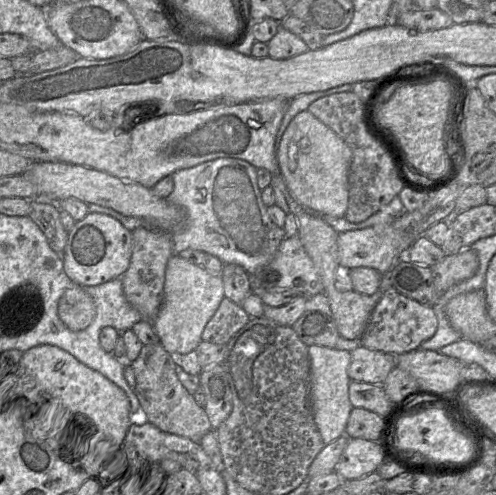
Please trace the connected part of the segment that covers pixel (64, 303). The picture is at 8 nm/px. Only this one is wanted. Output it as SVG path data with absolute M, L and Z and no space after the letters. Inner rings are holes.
M74 283L59 299L58 316L69 330L82 331L96 317L94 300L83 286Z

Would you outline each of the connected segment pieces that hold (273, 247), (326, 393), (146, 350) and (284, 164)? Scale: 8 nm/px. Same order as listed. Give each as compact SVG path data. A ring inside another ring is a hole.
M222 157L178 170L171 175L174 189L165 199L182 207L188 217L187 228L181 233L171 234L174 254L188 248L205 251L218 257L224 264L242 266L247 273L252 273L273 260L286 233L268 214L261 196L262 190L258 186L256 170L256 167L245 160Z
M319 345L308 347L311 373L311 400L315 424L324 444L328 444L345 434L347 421L353 408L349 399L348 366L351 354L347 350L338 350Z
M161 343L143 345L139 356L130 364L134 370L136 394L142 418L160 430L186 437L200 444L202 437L213 430L208 415L182 385L176 373L176 356L168 353Z
M308 110L301 111L283 133L276 157L287 189L302 206L336 218L345 217L352 150L333 130Z

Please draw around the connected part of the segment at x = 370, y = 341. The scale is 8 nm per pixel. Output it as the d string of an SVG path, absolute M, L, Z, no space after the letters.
M390 287L371 313L368 325L361 337L361 344L369 349L401 355L420 347L436 332L437 317L432 307L424 306Z

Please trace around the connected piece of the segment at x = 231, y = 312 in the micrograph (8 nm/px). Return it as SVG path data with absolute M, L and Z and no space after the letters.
M224 296L215 314L206 324L202 340L216 344L228 344L250 318L242 306Z

